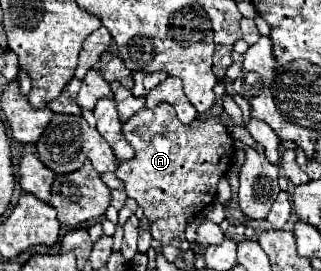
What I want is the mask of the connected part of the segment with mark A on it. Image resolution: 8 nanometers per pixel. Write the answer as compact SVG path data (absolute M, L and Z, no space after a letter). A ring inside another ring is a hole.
M161 102L157 108L141 108L123 124L123 136L133 146L135 156L131 160L123 160L117 166L117 178L125 182L125 192L129 198L137 200L137 204L145 210L145 216L151 222L153 240L161 242L163 246L175 246L179 250L189 250L189 242L185 240L185 224L189 218L203 212L205 206L215 202L217 182L221 176L227 174L229 164L233 160L233 138L229 136L227 128L219 124L219 118L203 118L193 120L191 124L181 124L175 116L173 106Z

